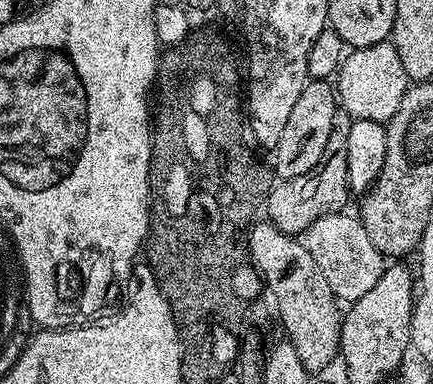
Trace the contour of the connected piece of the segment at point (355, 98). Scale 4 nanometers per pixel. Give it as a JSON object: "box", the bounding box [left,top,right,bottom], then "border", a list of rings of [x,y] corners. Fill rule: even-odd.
{"box":[337,40,409,124],"border":[[[389,40],[378,42],[372,46],[360,46],[352,49],[339,66],[337,75],[338,105],[353,120],[356,118],[377,120],[385,124],[393,116],[393,112],[397,112],[397,108],[401,108],[401,100],[405,96],[408,85],[409,79],[405,67],[401,65],[401,56],[397,56],[397,48]]]}

